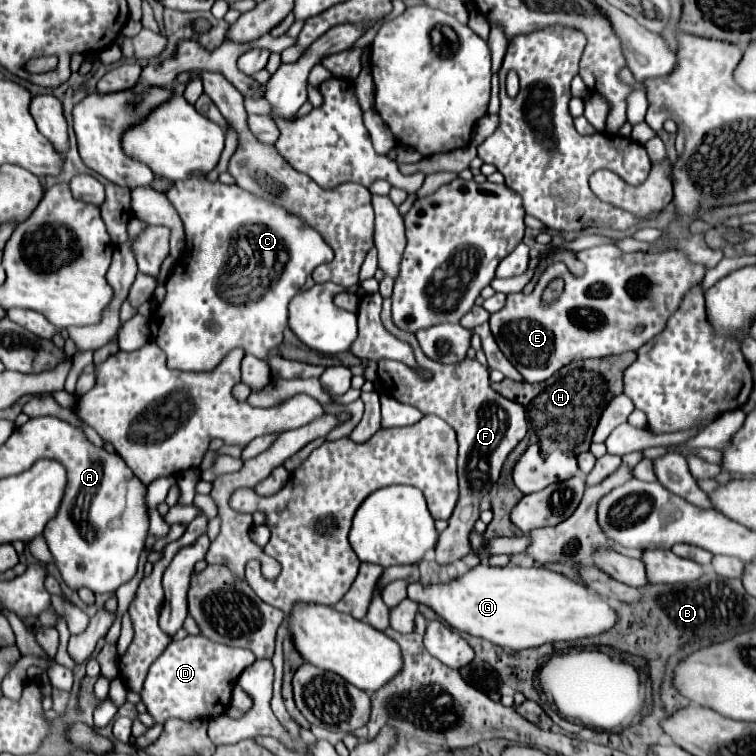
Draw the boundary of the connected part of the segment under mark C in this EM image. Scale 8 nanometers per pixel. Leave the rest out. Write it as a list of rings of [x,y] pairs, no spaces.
[[[201,173],[177,181],[167,197],[185,225],[187,249],[173,265],[165,283],[165,299],[151,317],[151,341],[165,351],[167,365],[179,371],[211,371],[233,347],[243,347],[247,353],[267,359],[269,351],[283,341],[289,301],[301,291],[317,265],[333,259],[333,251],[299,217],[289,217],[283,209],[257,201],[237,185],[209,181]]]

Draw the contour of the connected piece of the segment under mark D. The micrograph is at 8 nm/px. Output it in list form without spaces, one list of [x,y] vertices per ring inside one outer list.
[[[187,635],[181,641],[171,641],[167,649],[153,661],[149,667],[147,679],[143,683],[141,701],[147,707],[147,713],[155,719],[155,725],[137,737],[139,747],[151,745],[163,731],[163,723],[171,717],[183,721],[213,719],[229,709],[231,691],[237,677],[255,661],[255,655],[249,649],[227,647],[215,641],[209,641],[201,635]]]

